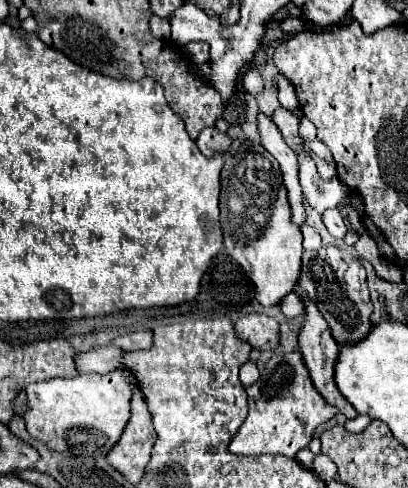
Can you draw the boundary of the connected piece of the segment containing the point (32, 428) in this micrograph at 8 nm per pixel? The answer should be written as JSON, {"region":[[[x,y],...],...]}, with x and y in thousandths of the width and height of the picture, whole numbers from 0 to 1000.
{"region":[[[275,758],[255,770],[245,766],[196,766],[186,775],[127,775],[108,783],[74,787],[64,795],[74,840],[59,852],[69,889],[98,906],[108,906],[118,918],[137,926],[181,926],[181,930],[230,930],[230,934],[260,934],[275,914],[294,902],[309,865],[319,861],[319,816],[328,799],[338,795],[333,775],[319,766],[319,758]]]}

